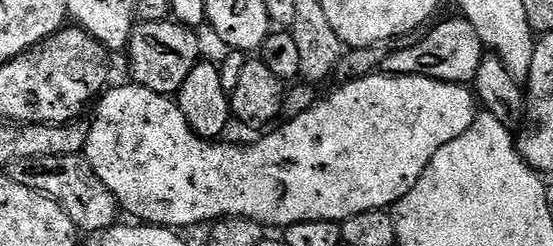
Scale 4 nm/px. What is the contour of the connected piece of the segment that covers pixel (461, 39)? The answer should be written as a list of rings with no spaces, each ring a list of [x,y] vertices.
[[[462,16],[455,17],[448,18],[445,22],[438,23],[439,21],[437,21],[431,27],[433,30],[429,34],[425,33],[420,42],[414,44],[414,48],[402,48],[394,51],[384,62],[383,73],[417,74],[439,82],[457,84],[475,83],[478,64],[486,57],[486,48],[480,42],[478,32],[474,32],[474,24],[470,24]]]

